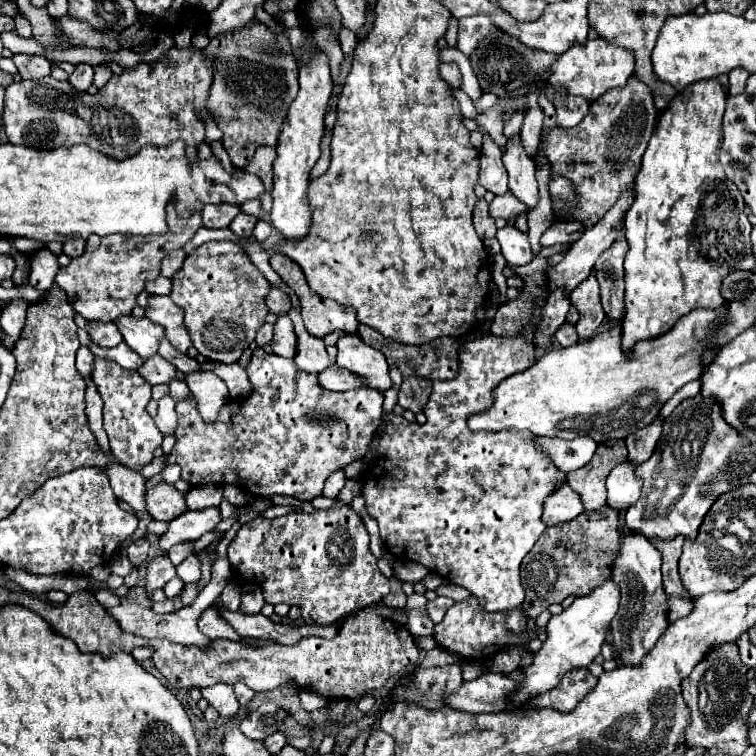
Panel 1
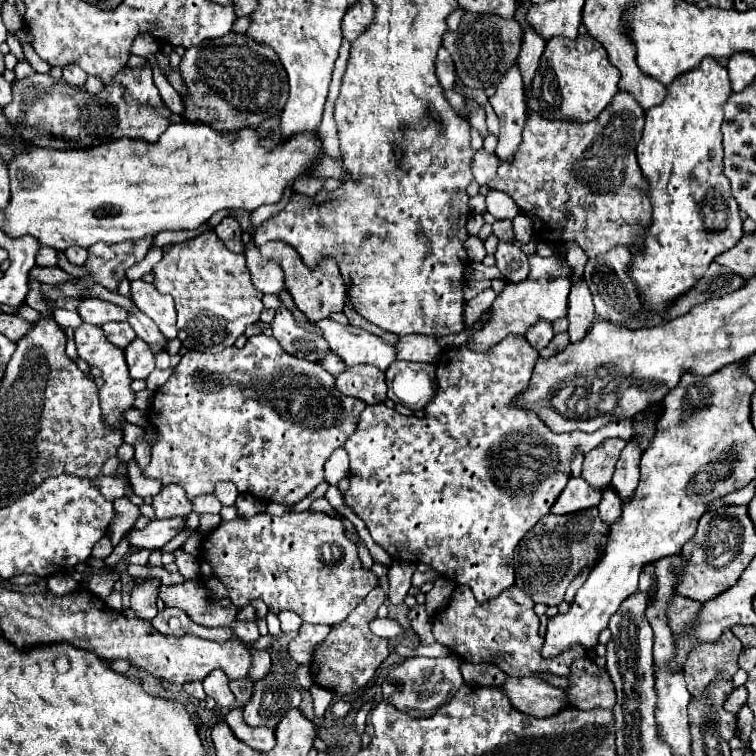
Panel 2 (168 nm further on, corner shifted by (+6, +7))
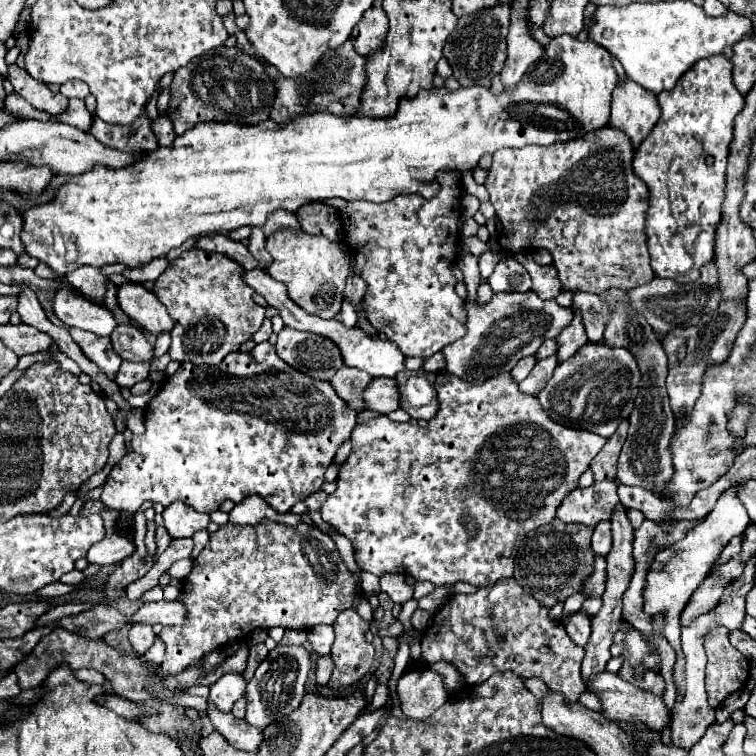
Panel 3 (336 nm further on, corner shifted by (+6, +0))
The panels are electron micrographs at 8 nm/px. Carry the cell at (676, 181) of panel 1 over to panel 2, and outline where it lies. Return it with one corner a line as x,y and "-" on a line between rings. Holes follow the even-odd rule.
707,57
697,69
675,77
667,87
667,97
661,105
647,109
643,137
637,145
637,161
643,177
649,183
649,201
653,207
651,223
645,227
643,251
631,257
627,275
631,277
647,315
665,315
673,301
693,289
705,275
709,263
723,251
731,249
745,233
739,217
737,201
731,193
729,179
723,175
723,147
721,147
721,105
729,99
731,85
727,69

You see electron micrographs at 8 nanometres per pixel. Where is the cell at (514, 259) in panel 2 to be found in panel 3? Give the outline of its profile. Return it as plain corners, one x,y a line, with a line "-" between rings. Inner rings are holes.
501,260
493,274
489,276
489,286
493,294
499,292
529,292
531,290
531,276
517,260

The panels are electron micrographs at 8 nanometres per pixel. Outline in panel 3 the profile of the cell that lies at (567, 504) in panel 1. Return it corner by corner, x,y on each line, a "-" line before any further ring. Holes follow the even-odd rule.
595,482
589,488
575,488
557,508
557,518
563,522
597,526
603,520
611,520
617,504
617,484

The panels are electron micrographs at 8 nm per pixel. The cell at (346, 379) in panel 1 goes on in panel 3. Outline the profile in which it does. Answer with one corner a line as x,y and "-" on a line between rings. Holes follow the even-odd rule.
373,380
369,384
369,388
363,392
363,398
369,406
369,410
375,410
375,412
381,412
381,414
387,414
391,410
397,410
401,404
401,394
397,390
397,382
395,380

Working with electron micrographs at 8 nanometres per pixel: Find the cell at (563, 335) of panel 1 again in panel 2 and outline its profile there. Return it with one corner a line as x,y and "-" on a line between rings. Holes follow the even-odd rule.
557,333
557,335
551,339
551,343
549,343
545,349
539,351
539,355
541,355
541,357
551,357
553,353
559,353
561,349
565,349
565,345
569,345
569,335
567,335
567,333

